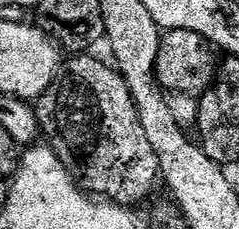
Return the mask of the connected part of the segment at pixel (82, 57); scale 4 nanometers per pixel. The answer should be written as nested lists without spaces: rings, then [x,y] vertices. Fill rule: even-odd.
[[[88,52],[81,53],[63,63],[55,80],[46,88],[46,92],[35,103],[36,118],[47,145],[72,175],[73,182],[81,190],[92,196],[106,196],[107,201],[117,206],[133,208],[148,198],[148,193],[155,188],[160,178],[160,165],[150,148],[150,140],[146,140],[146,131],[142,128],[142,120],[136,111],[132,94],[128,90],[124,77],[117,74],[107,61],[99,62]]]

